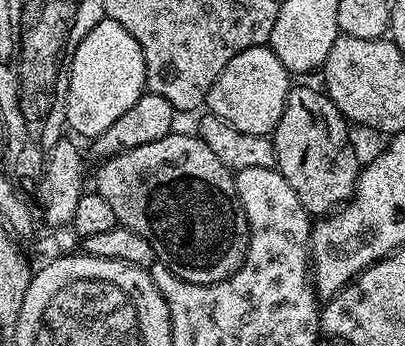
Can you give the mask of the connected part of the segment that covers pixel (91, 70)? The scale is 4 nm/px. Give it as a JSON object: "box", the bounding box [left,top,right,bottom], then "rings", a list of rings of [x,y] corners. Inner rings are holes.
{"box":[64,17,145,141],"rings":[[[105,17],[71,52],[66,78],[68,100],[64,117],[67,126],[91,141],[110,129],[110,125],[114,125],[114,121],[118,121],[118,117],[145,94],[144,54],[138,41],[134,41],[118,21]]]}

